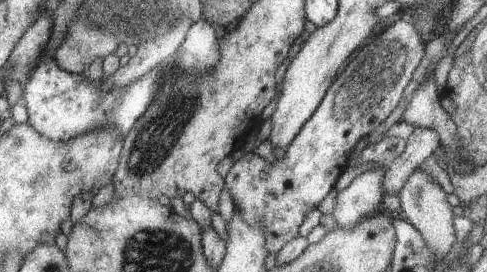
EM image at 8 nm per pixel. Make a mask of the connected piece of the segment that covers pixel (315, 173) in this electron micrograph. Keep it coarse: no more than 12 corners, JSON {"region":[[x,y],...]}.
{"region":[[397,20],[350,62],[285,150],[226,176],[269,254],[299,237],[426,53]]}

